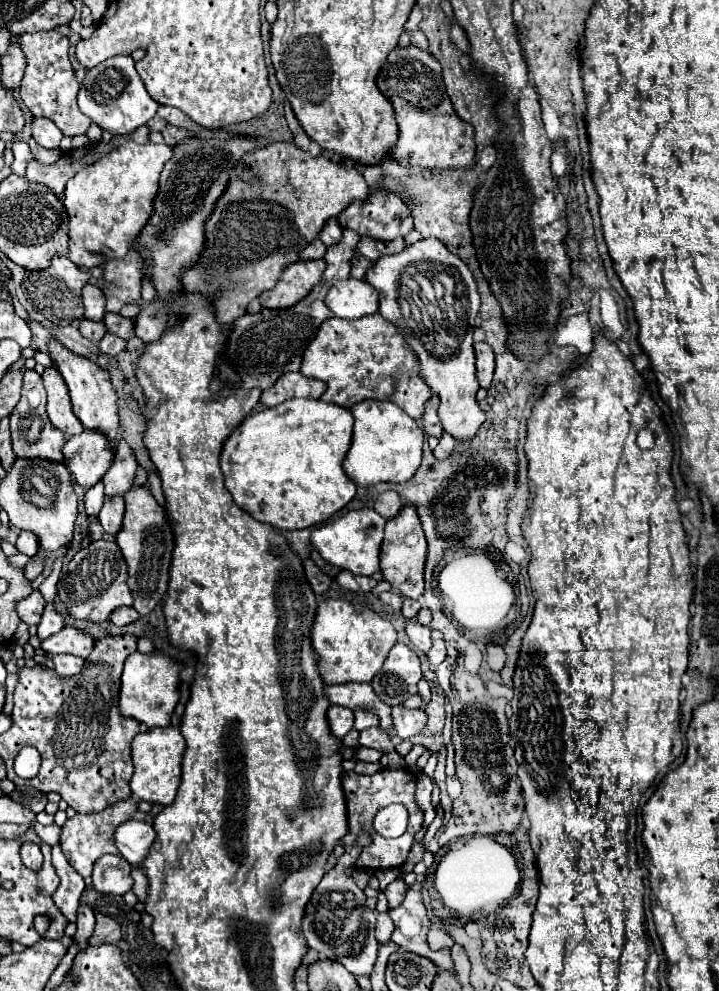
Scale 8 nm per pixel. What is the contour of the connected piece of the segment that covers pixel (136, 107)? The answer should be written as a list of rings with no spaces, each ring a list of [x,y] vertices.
[[[127,55],[111,57],[101,65],[89,69],[81,83],[77,103],[79,103],[79,109],[93,119],[93,123],[109,131],[111,135],[125,135],[135,131],[137,127],[145,125],[159,109],[159,105],[147,93],[139,73],[135,71],[133,57],[127,57]]]

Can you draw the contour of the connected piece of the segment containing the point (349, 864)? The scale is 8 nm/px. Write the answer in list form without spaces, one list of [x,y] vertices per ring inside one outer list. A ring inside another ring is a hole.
[[[347,847],[343,857],[337,859],[337,865],[325,873],[311,901],[307,903],[307,911],[303,917],[303,935],[309,947],[315,949],[321,957],[339,961],[353,975],[371,975],[379,951],[379,943],[375,939],[377,911],[365,905],[367,897],[363,889],[359,889],[353,881],[357,857],[359,849]]]

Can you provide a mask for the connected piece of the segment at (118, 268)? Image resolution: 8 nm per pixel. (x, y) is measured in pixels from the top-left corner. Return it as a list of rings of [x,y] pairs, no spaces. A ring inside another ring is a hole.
[[[131,249],[125,257],[111,259],[103,263],[103,273],[109,269],[109,283],[107,283],[107,311],[117,313],[129,301],[141,297],[141,255],[139,251]],[[117,285],[117,289],[115,289]]]

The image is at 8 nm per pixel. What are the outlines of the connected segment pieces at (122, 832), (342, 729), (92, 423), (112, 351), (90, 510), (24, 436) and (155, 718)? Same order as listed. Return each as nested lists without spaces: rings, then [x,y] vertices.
[[[129,819],[115,829],[113,839],[115,839],[119,853],[131,865],[141,865],[143,855],[147,855],[147,847],[151,847],[151,843],[155,839],[155,833],[153,833],[153,827],[149,821]]]
[[[331,705],[327,711],[329,723],[331,723],[331,731],[335,737],[343,739],[351,729],[353,729],[353,711],[341,705]]]
[[[59,341],[55,343],[55,347],[51,347],[51,351],[55,351],[55,367],[57,371],[63,375],[67,387],[69,387],[69,395],[71,395],[71,405],[73,405],[73,413],[77,415],[77,419],[81,421],[81,425],[89,431],[99,431],[107,437],[109,445],[115,447],[117,443],[117,435],[119,435],[119,417],[117,417],[117,395],[115,389],[111,387],[109,375],[107,371],[103,371],[101,367],[97,367],[95,363],[91,363],[85,357],[77,357],[75,353],[71,353],[69,349],[65,349]]]
[[[107,335],[99,341],[99,351],[105,355],[117,355],[121,351],[125,351],[125,341],[123,339],[115,339],[115,335]]]
[[[99,481],[85,493],[85,511],[89,517],[97,517],[99,509],[103,505],[103,483]]]
[[[25,371],[21,401],[11,413],[11,447],[17,459],[45,459],[45,461],[55,461],[55,463],[63,461],[61,447],[65,443],[65,435],[57,427],[51,425],[45,413],[45,401],[47,401],[47,395],[43,391],[41,375],[35,371]]]
[[[135,651],[125,659],[125,667],[121,673],[121,691],[119,691],[119,713],[123,717],[131,717],[143,723],[147,729],[153,727],[167,727],[171,723],[173,709],[179,701],[179,677],[177,677],[179,663],[161,653],[143,655]]]

